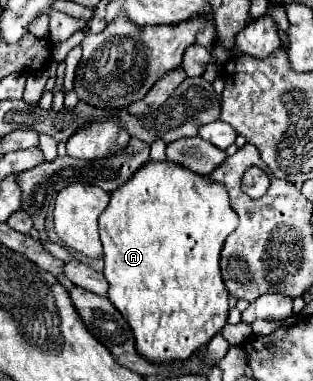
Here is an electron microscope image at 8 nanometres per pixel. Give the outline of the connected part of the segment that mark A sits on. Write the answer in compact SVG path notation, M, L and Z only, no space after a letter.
M148 161L142 169L138 169L138 173L134 173L134 177L130 177L130 181L126 181L126 185L120 185L112 193L108 207L100 215L100 239L104 245L104 277L110 283L108 299L114 303L114 307L120 309L124 319L130 323L130 327L134 331L134 339L136 339L136 349L140 351L140 355L144 355L146 359L150 359L154 363L184 361L194 351L204 347L218 331L222 331L222 327L226 325L226 319L228 319L228 293L226 293L226 287L220 277L220 251L222 251L224 239L236 227L238 227L238 215L230 207L226 187L222 183L210 181L208 175L198 175L198 173L190 171L188 167L172 163L172 161Z

